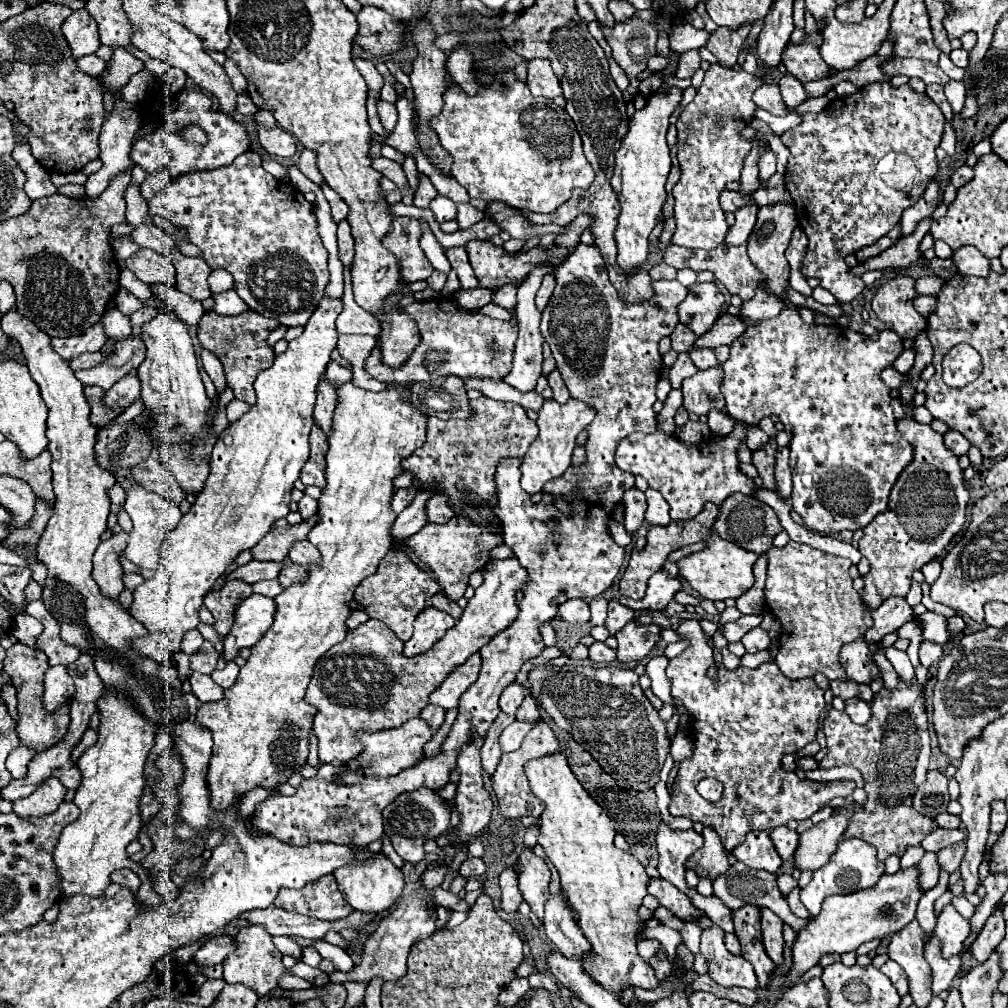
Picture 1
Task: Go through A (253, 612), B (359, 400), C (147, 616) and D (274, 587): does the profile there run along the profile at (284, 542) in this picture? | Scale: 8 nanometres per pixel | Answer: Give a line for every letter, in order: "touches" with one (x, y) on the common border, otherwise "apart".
A: apart
B: touches (312, 526)
C: touches (261, 538)
D: apart

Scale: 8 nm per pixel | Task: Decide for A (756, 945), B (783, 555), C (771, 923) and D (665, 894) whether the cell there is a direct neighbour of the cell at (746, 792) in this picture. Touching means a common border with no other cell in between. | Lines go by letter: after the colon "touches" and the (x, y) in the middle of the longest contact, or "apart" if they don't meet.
A: apart
B: touches (787, 675)
C: apart
D: apart

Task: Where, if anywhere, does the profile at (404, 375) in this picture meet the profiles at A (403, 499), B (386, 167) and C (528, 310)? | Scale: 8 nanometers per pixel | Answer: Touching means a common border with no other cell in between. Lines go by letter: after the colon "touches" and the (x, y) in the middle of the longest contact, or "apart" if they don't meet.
A: apart
B: apart
C: touches (512, 351)

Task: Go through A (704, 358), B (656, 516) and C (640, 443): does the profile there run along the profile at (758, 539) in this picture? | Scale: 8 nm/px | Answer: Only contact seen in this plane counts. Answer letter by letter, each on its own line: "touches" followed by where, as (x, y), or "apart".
A: apart
B: apart
C: touches (735, 492)

